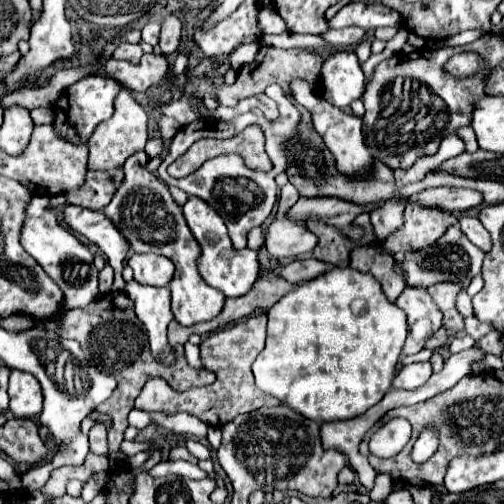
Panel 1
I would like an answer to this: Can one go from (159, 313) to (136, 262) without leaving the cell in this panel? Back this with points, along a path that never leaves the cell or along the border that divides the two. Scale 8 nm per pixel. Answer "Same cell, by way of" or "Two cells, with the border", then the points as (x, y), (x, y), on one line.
Two cells, with the border (134, 280), (146, 286), (168, 288)

